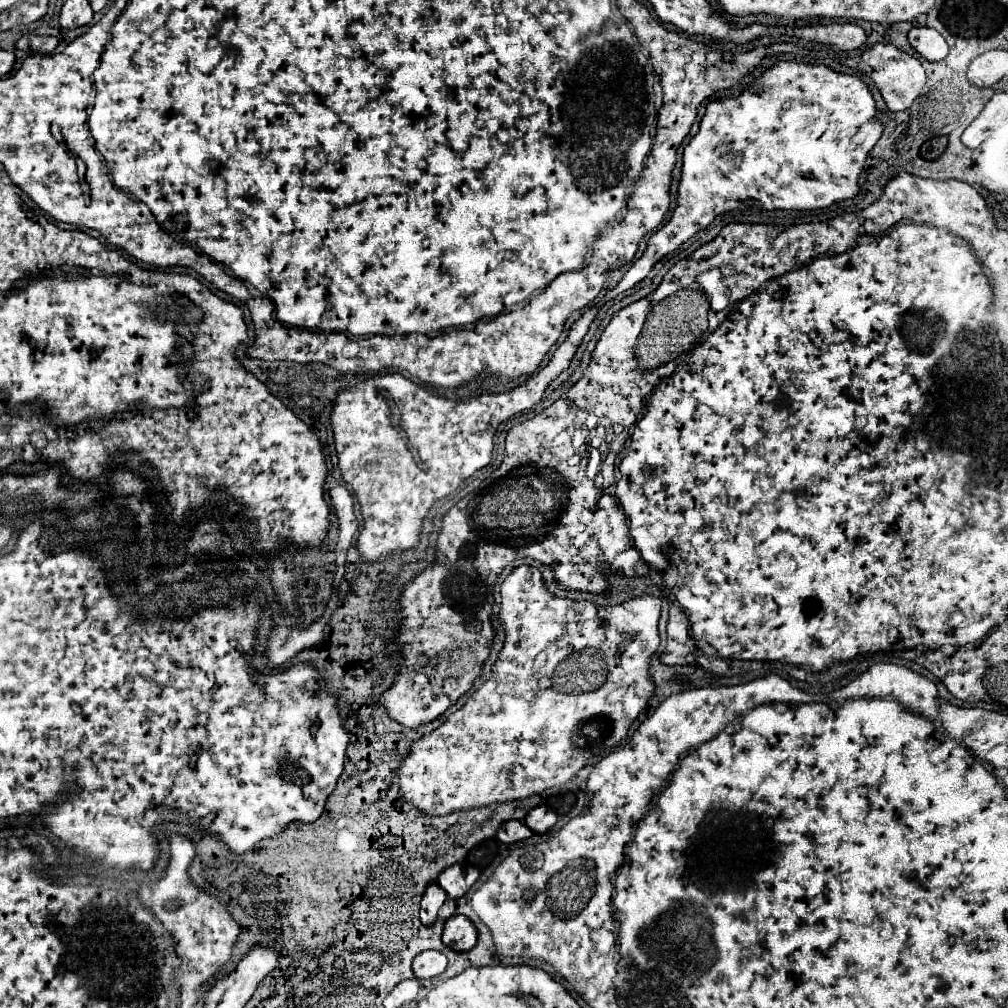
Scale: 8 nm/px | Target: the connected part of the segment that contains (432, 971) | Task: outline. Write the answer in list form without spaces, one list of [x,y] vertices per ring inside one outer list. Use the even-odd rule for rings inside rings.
[[[423,951],[413,961],[413,973],[417,979],[433,979],[447,967],[447,957],[437,951]]]

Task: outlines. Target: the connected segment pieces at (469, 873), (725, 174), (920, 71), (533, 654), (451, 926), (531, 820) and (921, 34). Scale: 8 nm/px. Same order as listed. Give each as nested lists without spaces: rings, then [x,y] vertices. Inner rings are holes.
[[[451,865],[451,869],[445,869],[439,875],[437,883],[439,883],[439,887],[445,889],[445,893],[451,899],[459,899],[459,897],[463,897],[473,887],[473,883],[477,879],[479,879],[479,871],[475,867]]]
[[[795,61],[775,63],[775,67],[757,79],[755,87],[759,89],[747,89],[737,97],[725,97],[707,105],[699,133],[691,137],[683,151],[677,209],[669,223],[651,235],[643,257],[625,273],[625,277],[633,277],[633,285],[631,281],[625,285],[621,281],[617,287],[619,293],[643,281],[661,257],[675,251],[725,211],[746,208],[756,201],[766,210],[815,211],[843,199],[853,199],[859,193],[859,173],[863,171],[869,151],[883,133],[883,125],[875,119],[875,101],[869,87],[859,77],[835,73],[825,65]]]
[[[873,45],[867,49],[861,57],[871,67],[871,79],[879,87],[887,107],[891,111],[905,111],[911,107],[911,103],[919,97],[923,85],[925,85],[925,69],[919,59],[911,57],[909,53],[897,49],[895,45]]]
[[[519,565],[515,567],[509,577],[501,583],[501,611],[499,611],[499,623],[505,629],[505,643],[503,649],[499,651],[497,661],[493,663],[493,673],[487,681],[483,681],[481,689],[477,689],[471,697],[467,697],[465,705],[455,713],[455,723],[443,723],[439,729],[431,731],[429,735],[423,735],[421,739],[411,743],[411,749],[407,757],[401,763],[399,769],[399,791],[401,791],[401,801],[417,807],[423,815],[429,817],[445,817],[455,811],[465,811],[465,809],[475,809],[475,807],[485,807],[491,803],[507,803],[515,799],[525,799],[531,795],[539,795],[545,789],[557,787],[567,783],[571,777],[575,777],[587,763],[589,759],[603,757],[609,751],[617,747],[625,737],[637,715],[647,707],[649,697],[655,693],[655,685],[649,675],[649,661],[653,653],[659,647],[659,633],[657,633],[657,621],[661,615],[661,599],[645,593],[627,599],[621,605],[607,607],[607,605],[595,605],[593,601],[575,601],[575,599],[563,599],[555,597],[547,583],[543,581],[541,573],[533,565]]]
[[[455,915],[445,923],[443,943],[457,953],[467,953],[477,943],[477,929],[465,915]]]
[[[539,805],[537,809],[531,809],[529,817],[525,817],[525,825],[537,835],[547,833],[555,825],[555,821],[557,821],[557,815],[545,805]]]
[[[915,27],[909,31],[911,47],[927,61],[943,61],[947,57],[947,41],[929,27]]]

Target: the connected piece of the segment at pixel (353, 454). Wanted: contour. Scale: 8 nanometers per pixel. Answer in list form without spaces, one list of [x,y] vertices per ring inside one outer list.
[[[589,307],[581,315],[581,319],[577,319],[571,325],[567,339],[557,347],[549,363],[543,369],[539,369],[527,383],[511,391],[505,391],[505,393],[489,395],[487,391],[483,391],[481,395],[477,395],[477,401],[469,401],[469,405],[457,405],[457,401],[431,393],[415,385],[413,381],[407,381],[399,373],[377,375],[363,381],[361,385],[353,389],[339,393],[335,401],[335,409],[331,413],[335,449],[337,449],[339,469],[341,469],[343,479],[353,487],[353,491],[357,491],[355,495],[361,505],[361,515],[365,521],[365,527],[357,539],[357,549],[367,561],[381,561],[393,551],[405,551],[405,549],[417,547],[421,521],[427,515],[429,507],[432,507],[436,500],[455,491],[461,485],[461,481],[471,477],[475,471],[489,465],[497,425],[509,419],[511,415],[523,409],[529,409],[541,401],[545,387],[563,369],[567,369],[569,361],[573,359],[573,353],[577,351],[581,339],[587,333],[589,323],[595,317],[595,311],[597,311],[595,307]]]

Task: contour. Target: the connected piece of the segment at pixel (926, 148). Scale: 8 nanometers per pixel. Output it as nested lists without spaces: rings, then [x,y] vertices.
[[[933,137],[921,147],[923,159],[937,159],[947,149],[947,137]]]

